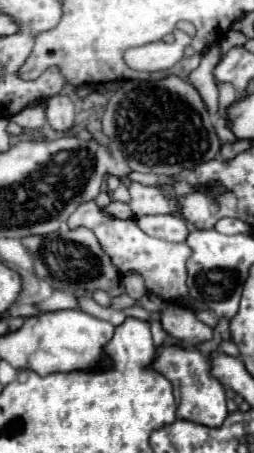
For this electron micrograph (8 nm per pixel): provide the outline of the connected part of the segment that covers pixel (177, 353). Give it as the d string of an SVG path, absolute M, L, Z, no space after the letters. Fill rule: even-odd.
M163 344L155 348L155 358L151 362L151 368L161 372L173 384L173 392L179 400L177 418L205 424L211 428L223 424L223 420L227 418L227 394L221 380L211 374L207 356L203 356L199 350L193 350L193 348ZM181 388L185 388L185 398L181 398Z

